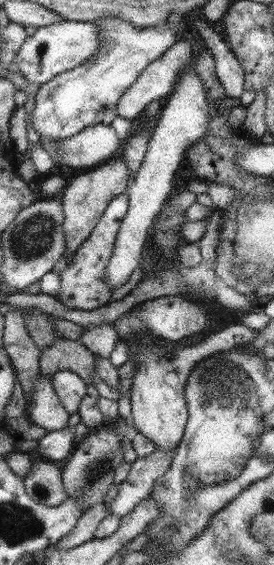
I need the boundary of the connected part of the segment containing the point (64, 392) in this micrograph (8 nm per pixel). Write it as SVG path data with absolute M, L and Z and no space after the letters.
M62 370L53 375L52 382L66 411L70 415L78 412L79 405L88 394L84 380L70 370Z

